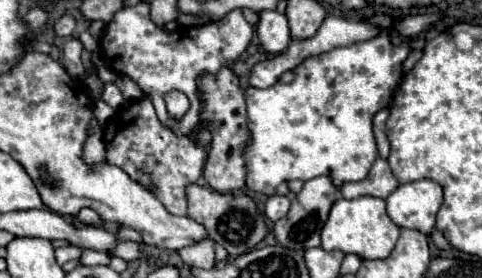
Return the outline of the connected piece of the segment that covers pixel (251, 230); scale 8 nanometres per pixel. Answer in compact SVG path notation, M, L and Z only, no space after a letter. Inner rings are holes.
M195 183L189 185L185 193L187 193L187 203L189 203L187 215L199 221L209 231L209 237L215 243L223 245L229 255L237 257L251 251L267 235L265 217L257 213L257 207L251 197L233 195L233 193L217 193L217 191L211 191L209 187L201 187Z

